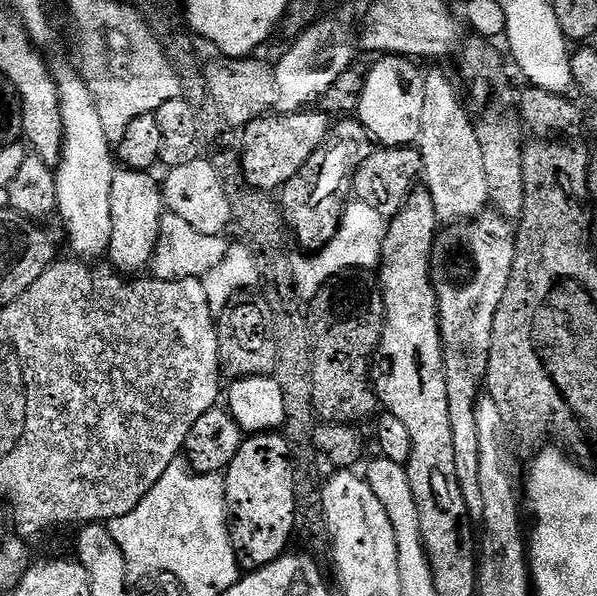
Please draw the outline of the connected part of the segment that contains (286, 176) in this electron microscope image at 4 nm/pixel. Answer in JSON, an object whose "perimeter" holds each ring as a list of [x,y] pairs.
{"perimeter":[[[315,110],[270,114],[256,118],[243,131],[242,166],[251,189],[274,192],[296,176],[320,145],[326,142],[332,127],[331,117]]]}

